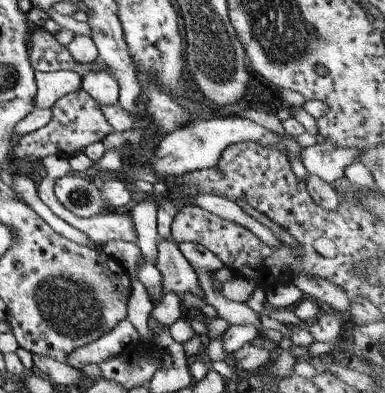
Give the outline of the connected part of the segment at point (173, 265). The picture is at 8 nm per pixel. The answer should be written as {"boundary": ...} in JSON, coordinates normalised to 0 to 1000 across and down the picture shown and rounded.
{"boundary":[[[418,606],[405,613],[403,674],[418,697],[413,751],[426,751],[431,738],[452,738],[460,751],[481,743],[504,746],[527,766],[527,746],[514,730],[504,684],[470,649],[462,618],[447,606]]]}

